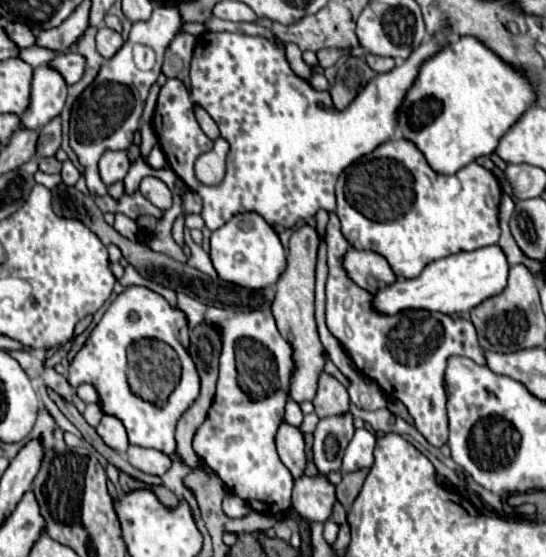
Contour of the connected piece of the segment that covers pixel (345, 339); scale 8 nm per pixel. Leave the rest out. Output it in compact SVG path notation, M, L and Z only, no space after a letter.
M329 213L329 223L327 223L327 265L329 265L329 277L327 277L327 327L329 331L339 339L351 361L355 363L357 371L363 377L369 377L379 383L379 387L389 395L399 399L415 419L417 431L435 447L441 447L447 443L447 409L445 401L447 395L443 391L443 371L447 367L447 359L451 355L463 355L471 357L475 363L483 365L483 349L479 347L477 333L471 321L463 317L451 317L443 313L431 313L431 311L403 311L393 317L379 315L371 309L371 293L363 291L361 287L355 287L347 275L343 275L343 267L339 267L339 259L343 259L343 251L347 251L349 243L341 235L339 227L339 217L335 213Z

